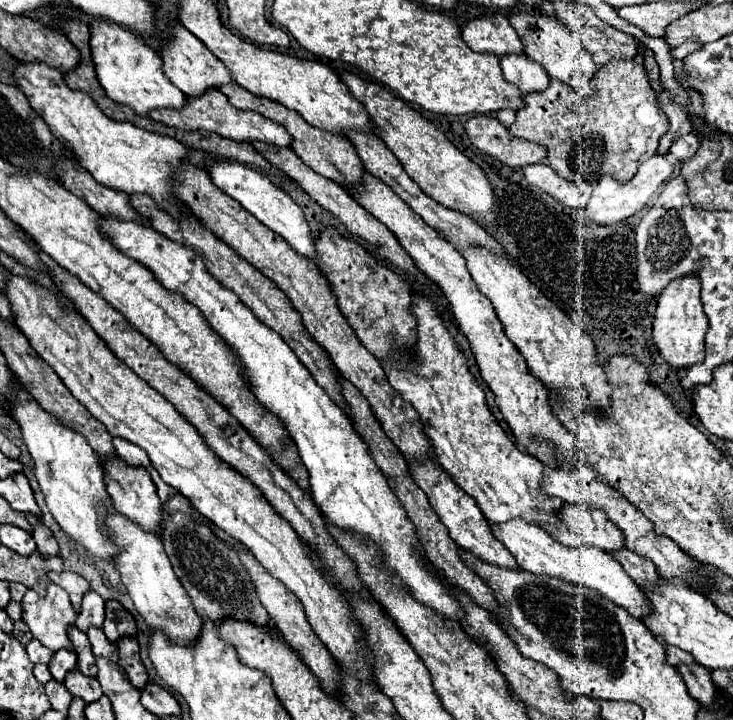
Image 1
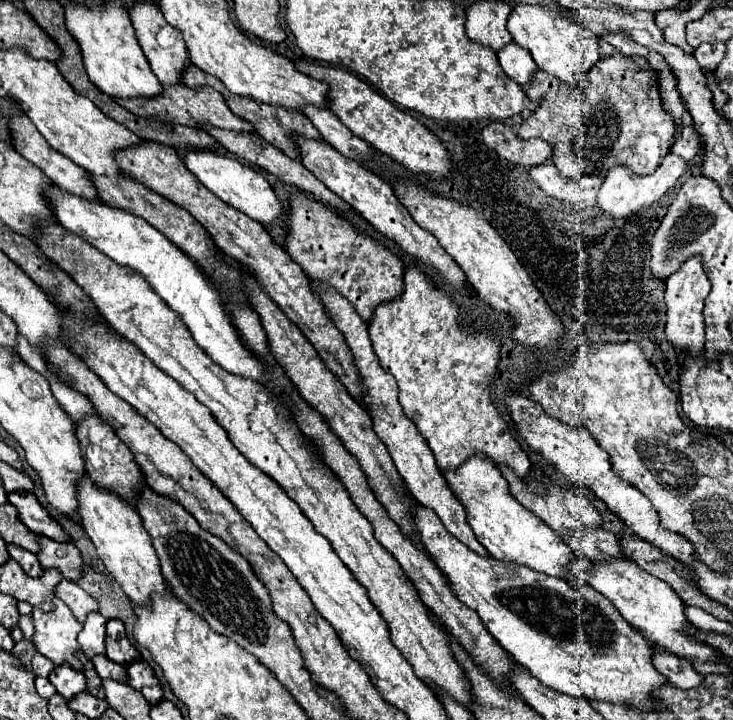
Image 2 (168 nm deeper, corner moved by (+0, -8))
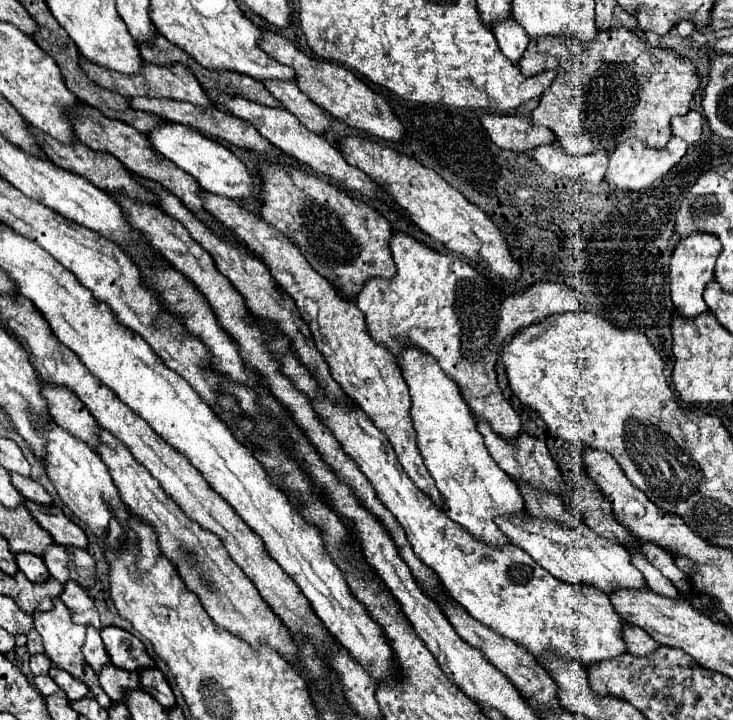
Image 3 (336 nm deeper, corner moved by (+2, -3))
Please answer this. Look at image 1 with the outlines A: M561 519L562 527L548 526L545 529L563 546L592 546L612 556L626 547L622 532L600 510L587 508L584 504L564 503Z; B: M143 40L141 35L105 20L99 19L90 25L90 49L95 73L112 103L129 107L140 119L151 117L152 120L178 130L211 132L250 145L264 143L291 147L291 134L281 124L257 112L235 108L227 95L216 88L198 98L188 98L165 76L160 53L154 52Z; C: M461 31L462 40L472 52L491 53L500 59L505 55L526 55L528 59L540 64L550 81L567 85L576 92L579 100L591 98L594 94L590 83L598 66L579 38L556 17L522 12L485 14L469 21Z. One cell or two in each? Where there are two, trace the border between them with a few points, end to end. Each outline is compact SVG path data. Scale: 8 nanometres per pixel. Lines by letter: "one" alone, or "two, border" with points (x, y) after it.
A: one
B: two, border (188, 98), (186, 104), (178, 109), (158, 108), (153, 110), (149, 114), (150, 116)
C: two, border (507, 14), (508, 22), (521, 42), (525, 54)

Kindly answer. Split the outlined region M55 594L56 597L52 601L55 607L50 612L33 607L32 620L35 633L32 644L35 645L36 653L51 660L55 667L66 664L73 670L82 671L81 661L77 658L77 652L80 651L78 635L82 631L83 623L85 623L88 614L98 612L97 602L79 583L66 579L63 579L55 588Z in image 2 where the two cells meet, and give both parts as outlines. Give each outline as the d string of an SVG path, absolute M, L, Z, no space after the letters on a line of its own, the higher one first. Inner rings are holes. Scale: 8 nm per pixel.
M63 579L55 588L55 594L67 604L79 623L85 623L85 619L91 612L98 612L96 600L79 583Z
M58 597L53 598L54 609L44 612L39 607L33 607L32 620L35 633L32 644L36 653L51 660L55 667L66 664L73 670L82 671L82 664L77 658L80 651L78 635L83 623L79 623L72 615L69 607Z

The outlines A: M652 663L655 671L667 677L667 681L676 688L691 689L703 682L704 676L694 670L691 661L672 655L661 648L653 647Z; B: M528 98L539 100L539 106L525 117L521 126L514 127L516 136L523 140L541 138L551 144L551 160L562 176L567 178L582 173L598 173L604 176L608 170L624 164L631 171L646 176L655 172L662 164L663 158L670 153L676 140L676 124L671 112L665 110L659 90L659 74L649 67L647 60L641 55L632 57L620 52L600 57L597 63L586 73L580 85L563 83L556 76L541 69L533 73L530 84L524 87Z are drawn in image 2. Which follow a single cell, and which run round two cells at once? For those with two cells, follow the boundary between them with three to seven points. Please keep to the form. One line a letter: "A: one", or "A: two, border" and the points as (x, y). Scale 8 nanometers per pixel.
A: one
B: one

